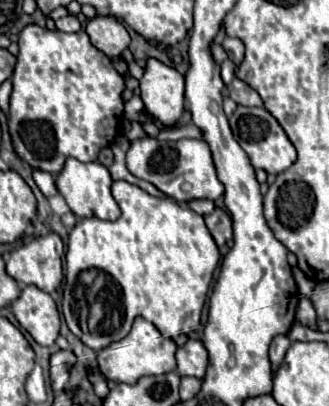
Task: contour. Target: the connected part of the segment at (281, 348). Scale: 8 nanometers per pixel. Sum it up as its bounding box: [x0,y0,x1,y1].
[270,336,290,372]

